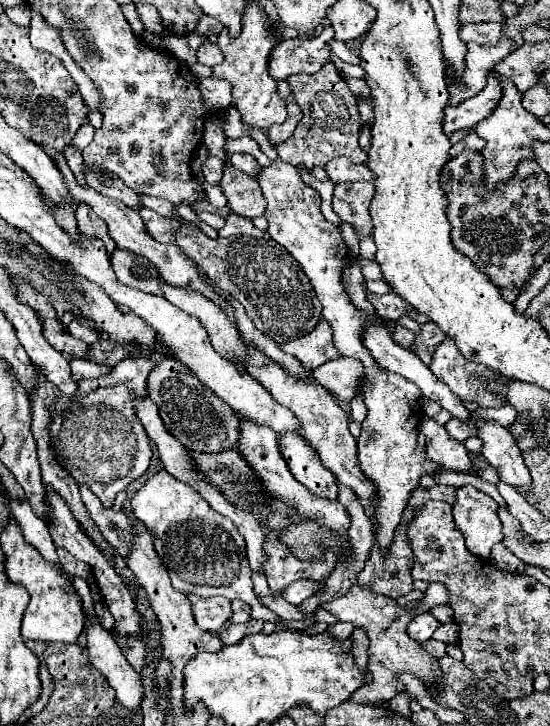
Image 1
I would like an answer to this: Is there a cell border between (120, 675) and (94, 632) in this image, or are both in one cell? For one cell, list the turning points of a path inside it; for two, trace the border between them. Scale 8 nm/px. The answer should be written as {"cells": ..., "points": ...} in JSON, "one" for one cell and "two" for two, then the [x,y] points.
{"cells":"one","points":[[104,655]]}

